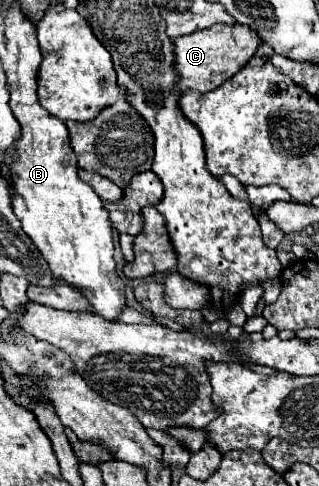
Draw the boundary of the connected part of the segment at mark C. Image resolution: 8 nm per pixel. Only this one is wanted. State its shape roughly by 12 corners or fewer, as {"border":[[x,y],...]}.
{"border":[[245,24],[175,38],[181,90],[209,92],[263,44]]}

